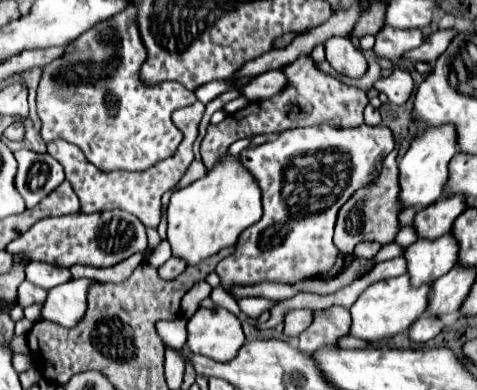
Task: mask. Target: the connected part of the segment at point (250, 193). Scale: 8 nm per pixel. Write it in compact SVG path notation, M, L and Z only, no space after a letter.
M227 155L221 157L215 169L207 171L205 177L171 195L167 211L167 241L171 243L175 257L185 259L189 265L197 265L217 251L235 245L241 231L257 223L261 215L261 189L257 179L241 167L239 157Z

